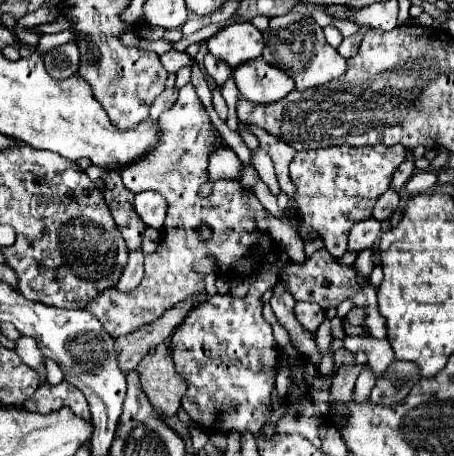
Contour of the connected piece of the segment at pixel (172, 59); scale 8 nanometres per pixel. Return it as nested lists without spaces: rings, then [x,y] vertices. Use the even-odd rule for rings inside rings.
[[[175,49],[167,51],[165,55],[161,55],[161,63],[169,73],[177,73],[183,67],[193,67],[193,59],[187,53],[175,51]]]

